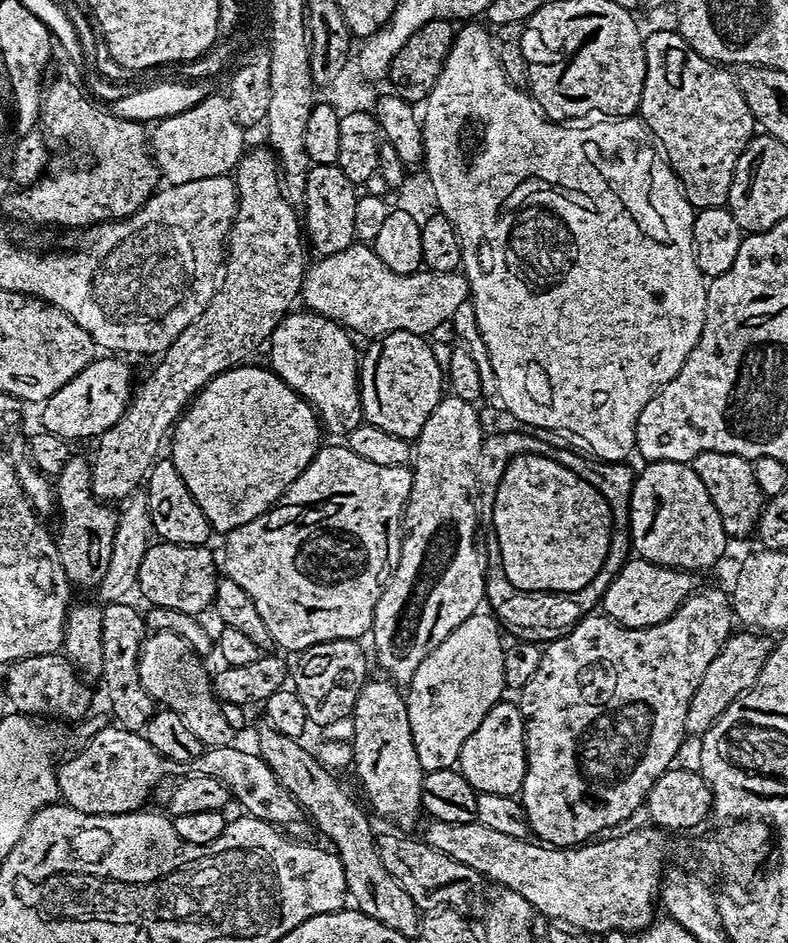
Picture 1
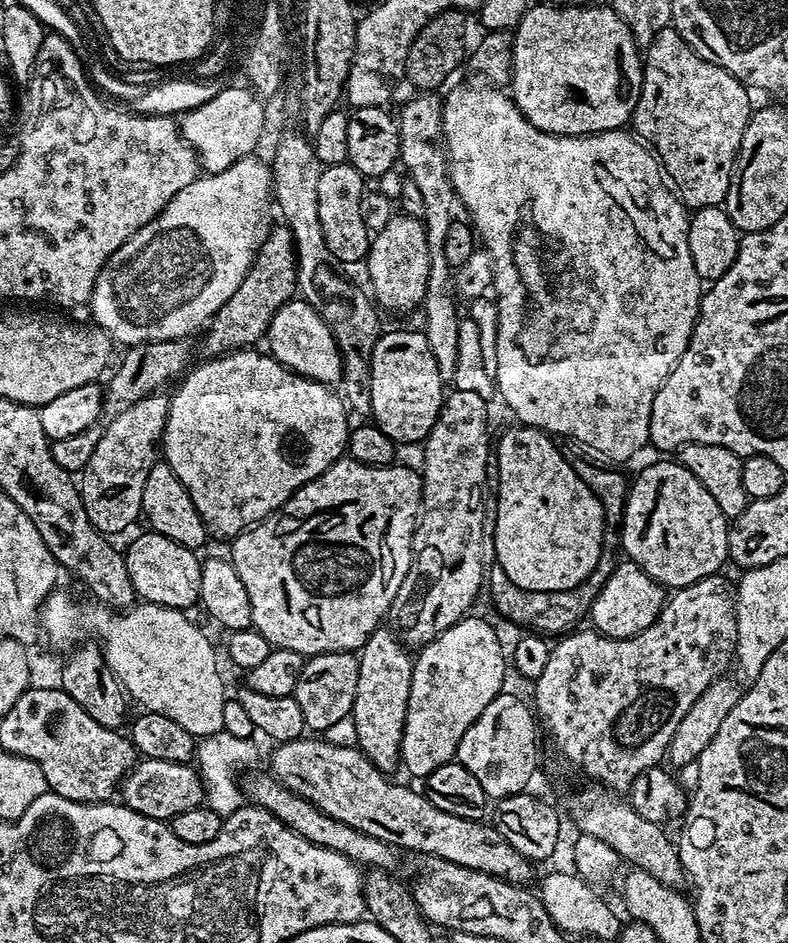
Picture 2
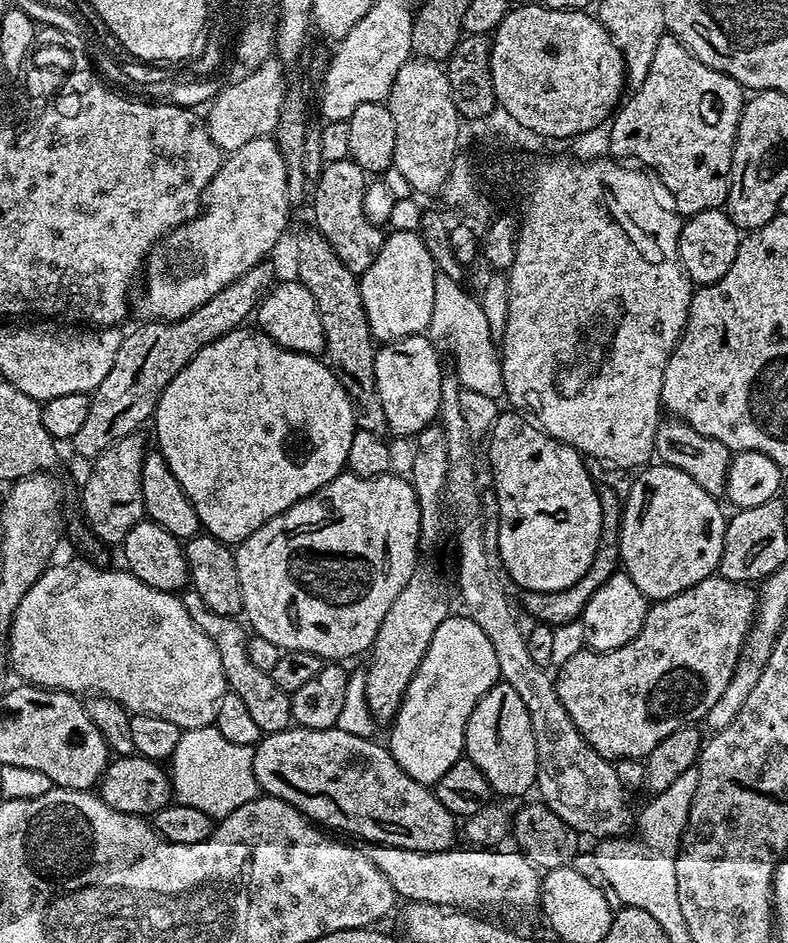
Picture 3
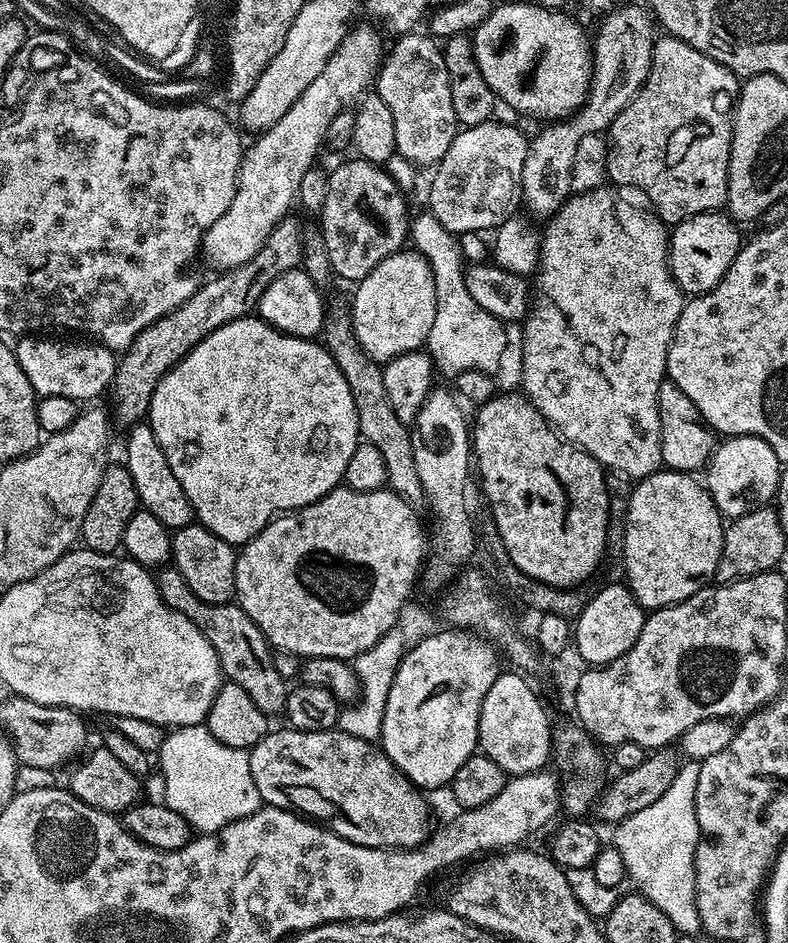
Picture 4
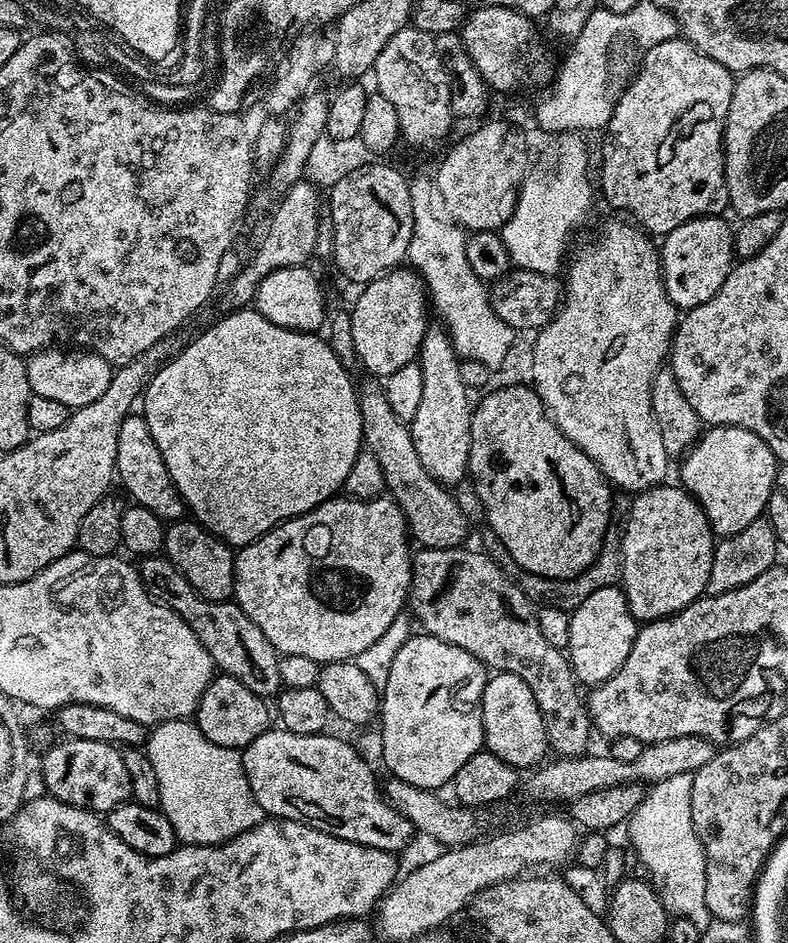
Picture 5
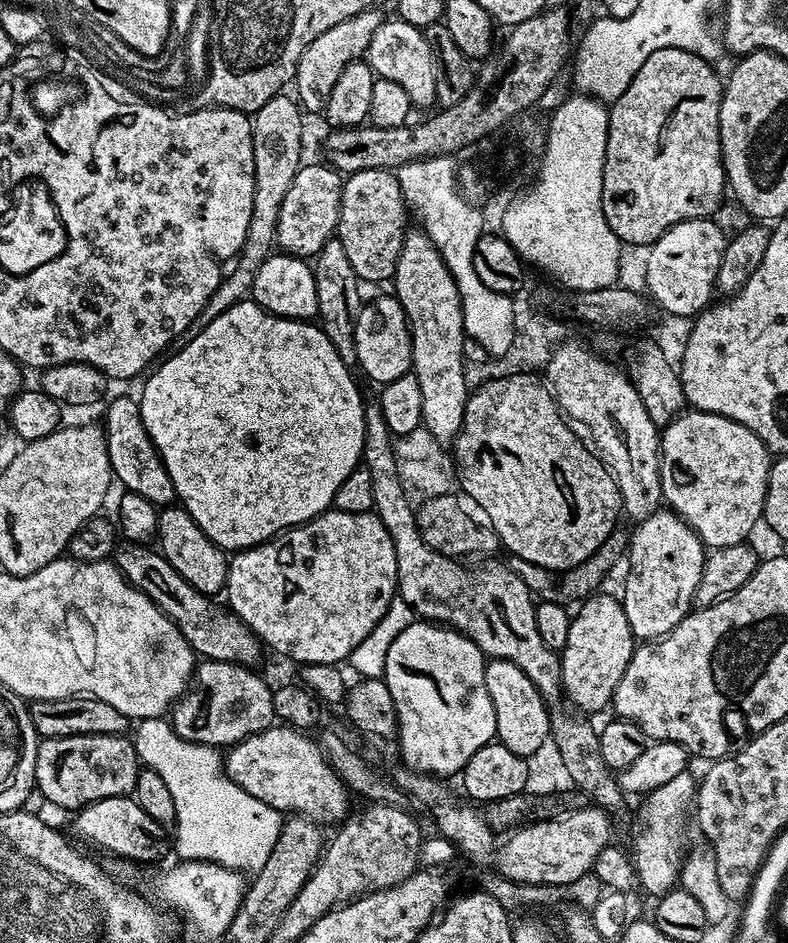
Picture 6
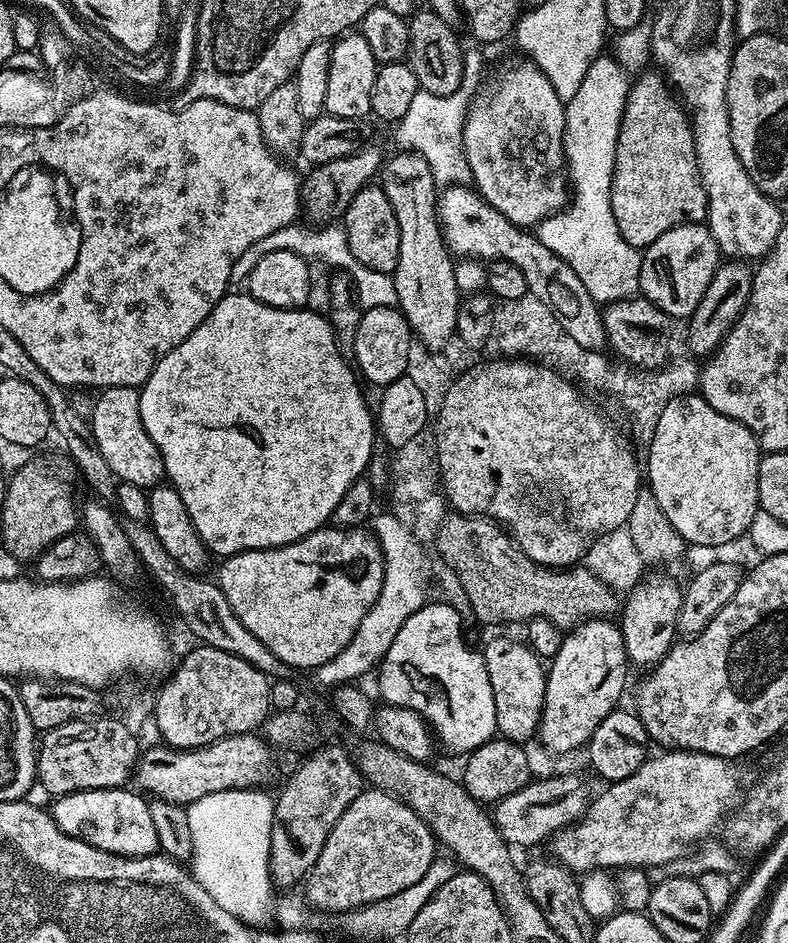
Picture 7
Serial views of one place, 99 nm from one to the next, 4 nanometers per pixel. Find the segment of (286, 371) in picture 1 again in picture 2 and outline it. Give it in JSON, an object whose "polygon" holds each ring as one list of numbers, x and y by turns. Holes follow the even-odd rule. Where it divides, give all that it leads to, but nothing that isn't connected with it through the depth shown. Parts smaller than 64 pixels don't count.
{"polygon":[[303,298,287,300,272,316,266,333,266,348,282,366,299,376,317,380,320,384,339,385,342,362,330,326],[268,344,268,345,267,345]]}

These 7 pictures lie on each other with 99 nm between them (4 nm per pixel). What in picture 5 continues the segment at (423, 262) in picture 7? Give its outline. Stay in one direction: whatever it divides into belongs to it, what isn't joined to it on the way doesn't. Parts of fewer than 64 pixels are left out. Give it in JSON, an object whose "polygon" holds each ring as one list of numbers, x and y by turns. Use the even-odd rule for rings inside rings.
{"polygon":[[429,327,422,338,418,363,422,370,422,399,418,414,410,422,414,450,422,458,422,466,434,479,453,486,465,479,470,454,470,422,473,405,468,404,470,389,462,382,460,356,452,347,451,338,443,327]]}

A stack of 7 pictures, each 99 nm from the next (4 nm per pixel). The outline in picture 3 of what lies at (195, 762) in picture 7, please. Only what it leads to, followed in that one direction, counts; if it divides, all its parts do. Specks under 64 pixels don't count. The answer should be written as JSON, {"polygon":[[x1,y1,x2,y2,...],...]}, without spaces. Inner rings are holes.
{"polygon":[[289,726,281,732,267,733,255,745,254,778,261,793,285,800,325,829,337,828,340,832,361,836,368,840,369,845,385,844,419,852,441,852,453,847,458,840,457,817,438,802,435,791,429,785,414,782,414,778,398,766,391,751,383,743,376,742,366,736,346,734,346,730,338,727,310,730]]}

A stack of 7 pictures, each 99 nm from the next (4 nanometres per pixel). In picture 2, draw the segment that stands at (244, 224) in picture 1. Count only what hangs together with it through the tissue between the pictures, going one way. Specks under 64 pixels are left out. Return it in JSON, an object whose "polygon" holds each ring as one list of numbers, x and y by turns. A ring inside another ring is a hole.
{"polygon":[[269,231,260,251,256,253,252,269,246,274,242,286,219,308,207,325,204,336,204,356,222,356,225,352,255,345,255,340,265,339,268,323,287,300,297,295,296,254,291,235,287,231],[208,331,208,333,206,333],[160,394,146,396,113,416,116,417,109,422,108,429,105,427,101,431,98,446,94,446,94,454,90,454,90,462,86,462,78,476,82,506,86,506,93,526,109,538,116,538,136,519,141,519,142,489,146,487,146,474,150,474,158,462,168,421,168,400]]}

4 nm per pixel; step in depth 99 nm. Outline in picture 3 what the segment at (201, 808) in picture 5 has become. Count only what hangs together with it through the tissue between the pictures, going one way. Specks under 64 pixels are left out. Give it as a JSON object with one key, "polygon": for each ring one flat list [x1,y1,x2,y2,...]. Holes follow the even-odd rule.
{"polygon":[[215,726,187,729,181,735,170,761,170,779,175,799,213,818,229,816,238,810,238,806,246,806,258,795,254,778,255,753,253,746,226,742]]}

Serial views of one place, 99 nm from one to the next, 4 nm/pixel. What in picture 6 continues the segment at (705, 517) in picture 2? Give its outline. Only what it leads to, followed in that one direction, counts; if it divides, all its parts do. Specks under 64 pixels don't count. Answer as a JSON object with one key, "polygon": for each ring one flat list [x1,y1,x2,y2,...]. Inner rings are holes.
{"polygon":[[671,510,650,514,631,529,626,553,628,577,624,580,622,603,626,622,630,622,637,641,658,640,670,634,670,630,693,611,705,555,700,535]]}

